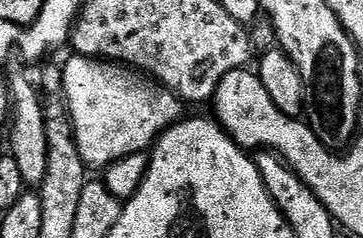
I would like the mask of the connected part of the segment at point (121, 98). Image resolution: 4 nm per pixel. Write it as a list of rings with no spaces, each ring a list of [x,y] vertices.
[[[72,54],[63,68],[63,93],[67,111],[71,115],[71,124],[75,134],[75,144],[86,161],[88,168],[105,169],[119,159],[129,157],[138,151],[147,151],[159,136],[180,118],[181,101],[167,87],[156,83],[146,74],[126,65],[101,59],[88,59],[85,55]]]

